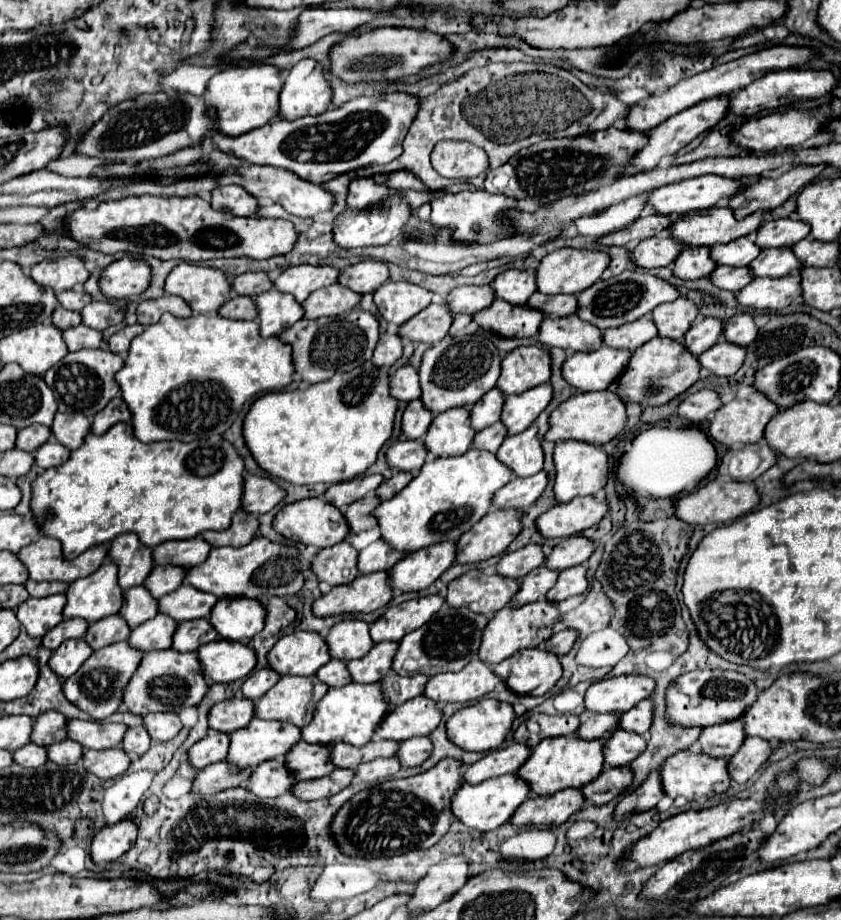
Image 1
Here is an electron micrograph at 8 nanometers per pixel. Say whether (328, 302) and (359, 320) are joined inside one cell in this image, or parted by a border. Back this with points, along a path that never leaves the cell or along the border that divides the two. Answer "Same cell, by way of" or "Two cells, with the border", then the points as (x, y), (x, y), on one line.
Two cells, with the border (304, 317), (308, 320), (317, 320), (321, 317), (339, 316), (340, 314), (346, 313), (347, 311), (353, 310), (354, 308), (358, 307)

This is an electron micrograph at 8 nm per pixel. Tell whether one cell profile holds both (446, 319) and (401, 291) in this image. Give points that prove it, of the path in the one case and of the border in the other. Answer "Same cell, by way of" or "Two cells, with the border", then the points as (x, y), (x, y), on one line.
Two cells, with the border (395, 328), (400, 327), (404, 322), (425, 310), (432, 303)

